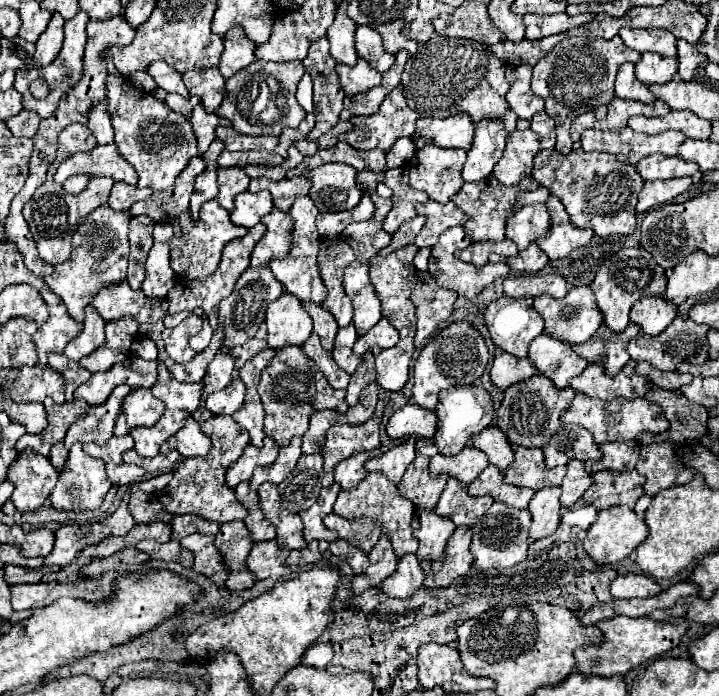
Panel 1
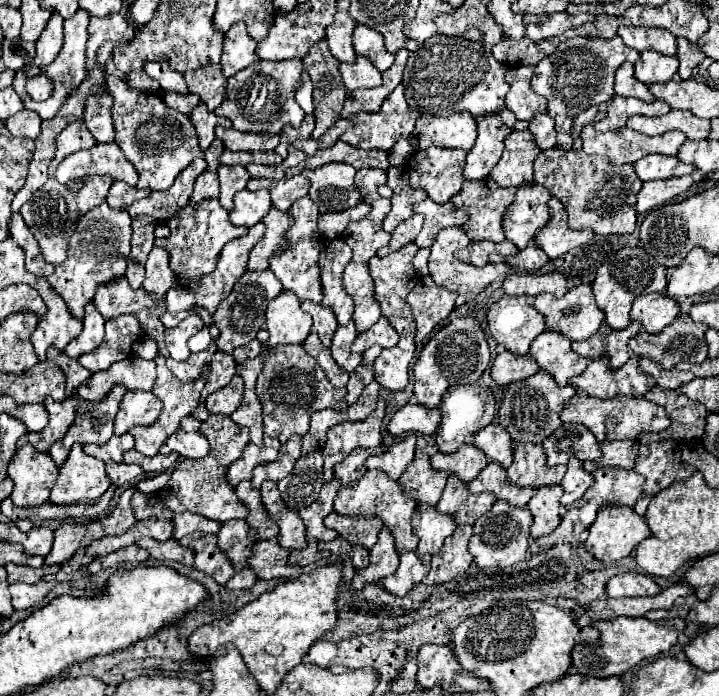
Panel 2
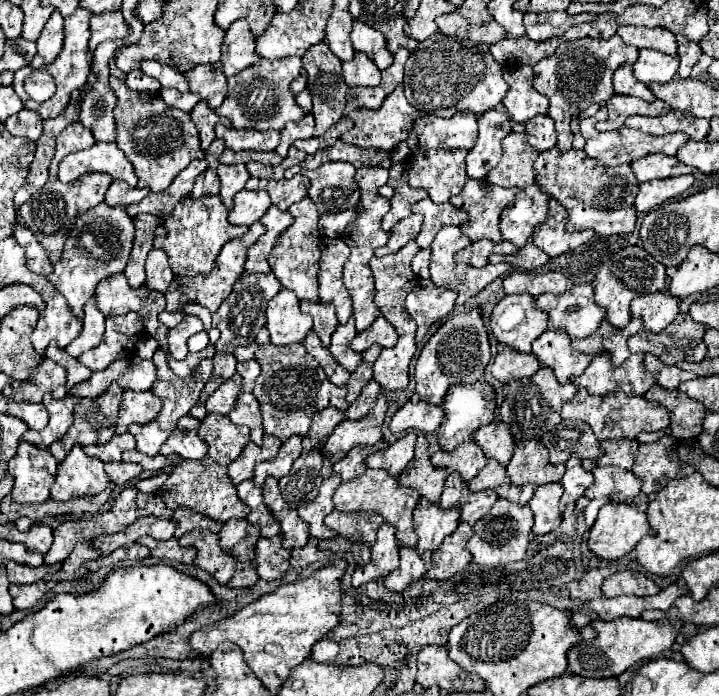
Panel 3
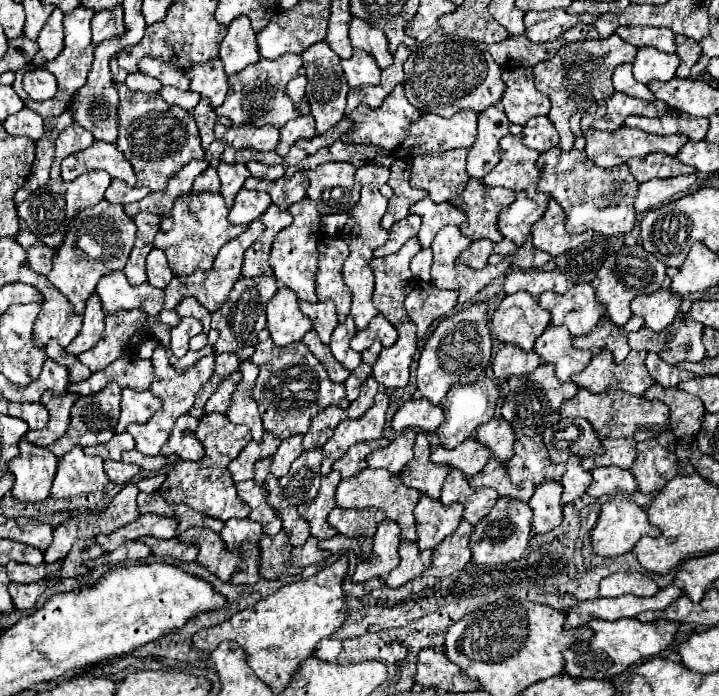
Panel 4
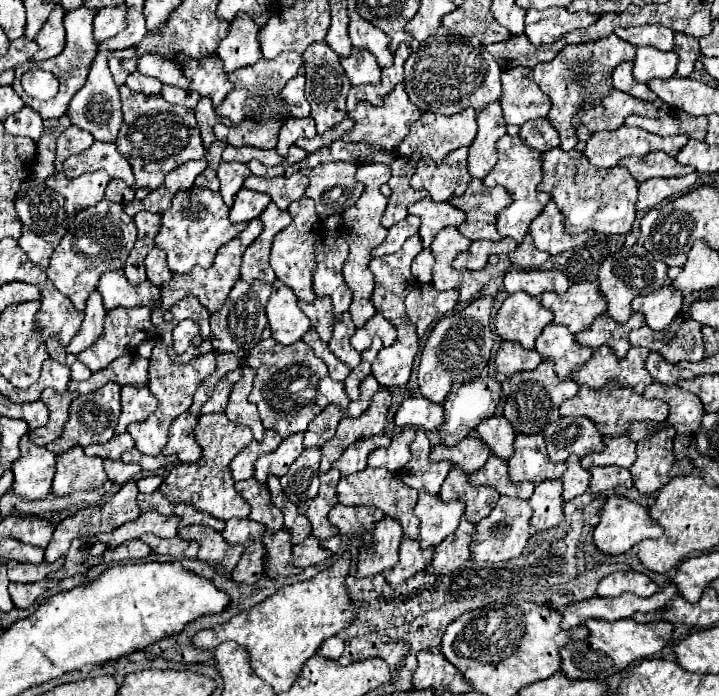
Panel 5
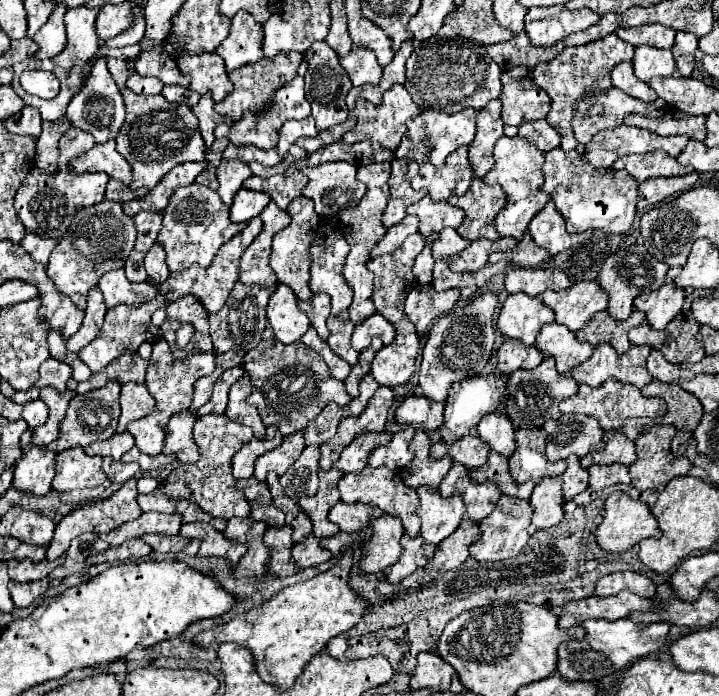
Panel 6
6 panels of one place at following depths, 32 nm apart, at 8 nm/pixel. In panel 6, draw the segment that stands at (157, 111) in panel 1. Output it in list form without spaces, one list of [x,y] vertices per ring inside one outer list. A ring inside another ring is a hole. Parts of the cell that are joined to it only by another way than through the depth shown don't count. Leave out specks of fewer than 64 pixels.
[[[122,88],[126,120],[116,138],[118,152],[132,166],[132,188],[156,188],[156,184],[178,164],[204,160],[204,140],[198,132],[198,120],[184,104],[166,102],[164,96],[144,96]]]

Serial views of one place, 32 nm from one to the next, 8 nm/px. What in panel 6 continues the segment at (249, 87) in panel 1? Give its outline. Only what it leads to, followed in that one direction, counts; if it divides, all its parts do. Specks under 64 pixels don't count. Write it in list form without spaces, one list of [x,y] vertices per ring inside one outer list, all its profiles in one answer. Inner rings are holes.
[[[280,52],[272,60],[262,58],[256,64],[246,64],[242,68],[230,72],[228,76],[230,76],[230,82],[234,84],[234,90],[220,104],[214,106],[216,112],[232,118],[234,122],[240,120],[240,116],[244,116],[244,112],[268,112],[268,108],[272,108],[272,92],[276,92],[276,88],[282,88],[282,84],[286,84],[288,80],[292,80],[296,76],[296,70],[302,60],[304,60],[304,56],[298,52]]]

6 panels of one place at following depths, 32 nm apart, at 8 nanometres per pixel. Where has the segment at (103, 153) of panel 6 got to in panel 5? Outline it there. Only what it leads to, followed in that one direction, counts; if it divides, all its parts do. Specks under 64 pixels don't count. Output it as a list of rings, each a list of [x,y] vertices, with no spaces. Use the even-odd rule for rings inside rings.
[[[94,142],[92,148],[70,156],[64,162],[64,174],[68,178],[76,178],[84,172],[106,170],[110,178],[120,178],[128,186],[134,186],[134,172],[128,160],[116,150],[114,142]]]

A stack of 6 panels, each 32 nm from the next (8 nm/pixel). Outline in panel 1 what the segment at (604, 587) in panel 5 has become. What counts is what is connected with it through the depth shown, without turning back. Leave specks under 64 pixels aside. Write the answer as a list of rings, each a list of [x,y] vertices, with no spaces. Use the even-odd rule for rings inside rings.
[[[626,574],[618,576],[612,584],[612,596],[614,598],[648,598],[656,596],[662,588],[644,574]]]

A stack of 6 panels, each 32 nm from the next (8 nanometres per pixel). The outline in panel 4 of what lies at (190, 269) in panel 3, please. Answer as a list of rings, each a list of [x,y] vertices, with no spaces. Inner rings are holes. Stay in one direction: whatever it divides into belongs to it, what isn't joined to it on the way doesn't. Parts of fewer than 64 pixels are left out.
[[[190,192],[174,202],[174,208],[162,218],[160,230],[162,232],[158,232],[154,238],[154,248],[166,252],[174,276],[188,276],[196,270],[206,272],[208,268],[212,268],[220,248],[232,238],[240,236],[246,226],[232,226],[228,222],[228,208],[220,194],[204,192],[196,196],[194,192]]]

